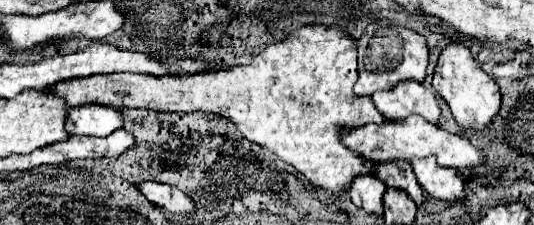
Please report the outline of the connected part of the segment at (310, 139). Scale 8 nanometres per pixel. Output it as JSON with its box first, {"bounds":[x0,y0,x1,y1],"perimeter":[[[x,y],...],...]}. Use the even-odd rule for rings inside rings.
{"bounds":[50,25,384,193],"perimeter":[[[306,25],[290,33],[284,41],[270,45],[266,51],[256,55],[250,65],[230,67],[222,71],[180,75],[180,77],[174,75],[154,77],[154,75],[136,75],[136,73],[92,75],[92,79],[68,79],[68,83],[60,83],[60,87],[52,87],[50,91],[64,97],[68,107],[98,103],[98,105],[112,105],[116,109],[138,107],[138,109],[152,109],[164,113],[172,113],[172,111],[216,113],[232,121],[248,141],[270,149],[282,161],[290,163],[312,185],[338,193],[342,189],[348,189],[348,183],[352,183],[356,175],[370,173],[370,167],[364,165],[366,161],[356,153],[348,151],[340,143],[340,129],[352,129],[366,123],[384,123],[384,117],[376,111],[370,97],[354,95],[352,90],[356,79],[358,79],[356,41],[336,25]]]}

